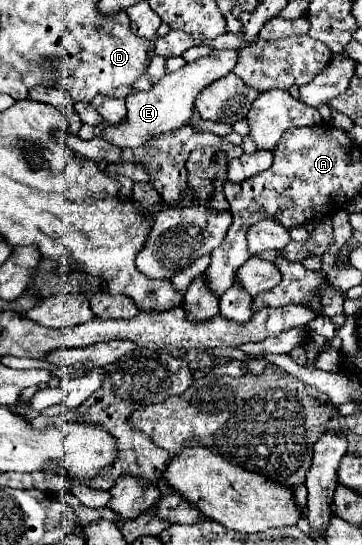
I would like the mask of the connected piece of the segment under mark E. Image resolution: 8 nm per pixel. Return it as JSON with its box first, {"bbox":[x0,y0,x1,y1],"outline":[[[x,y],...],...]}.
{"bbox":[103,48,239,148],"outline":[[[239,48],[215,50],[205,58],[199,58],[191,64],[185,64],[177,72],[165,74],[159,82],[155,82],[151,86],[151,90],[129,94],[127,96],[127,118],[125,118],[125,122],[121,122],[117,126],[107,126],[105,132],[103,132],[105,140],[109,140],[111,144],[121,146],[121,148],[125,148],[125,146],[135,148],[135,146],[143,146],[149,138],[153,138],[157,134],[165,134],[165,132],[181,128],[193,116],[193,102],[195,102],[197,94],[205,86],[215,82],[217,78],[223,78],[225,74],[229,74],[235,68],[237,58],[239,58]]]}

